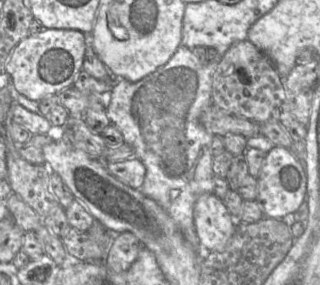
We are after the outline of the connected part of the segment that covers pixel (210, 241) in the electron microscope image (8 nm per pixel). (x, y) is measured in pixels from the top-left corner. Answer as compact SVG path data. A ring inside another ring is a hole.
M204 193L194 204L194 224L203 250L219 252L233 236L237 220L215 193Z

